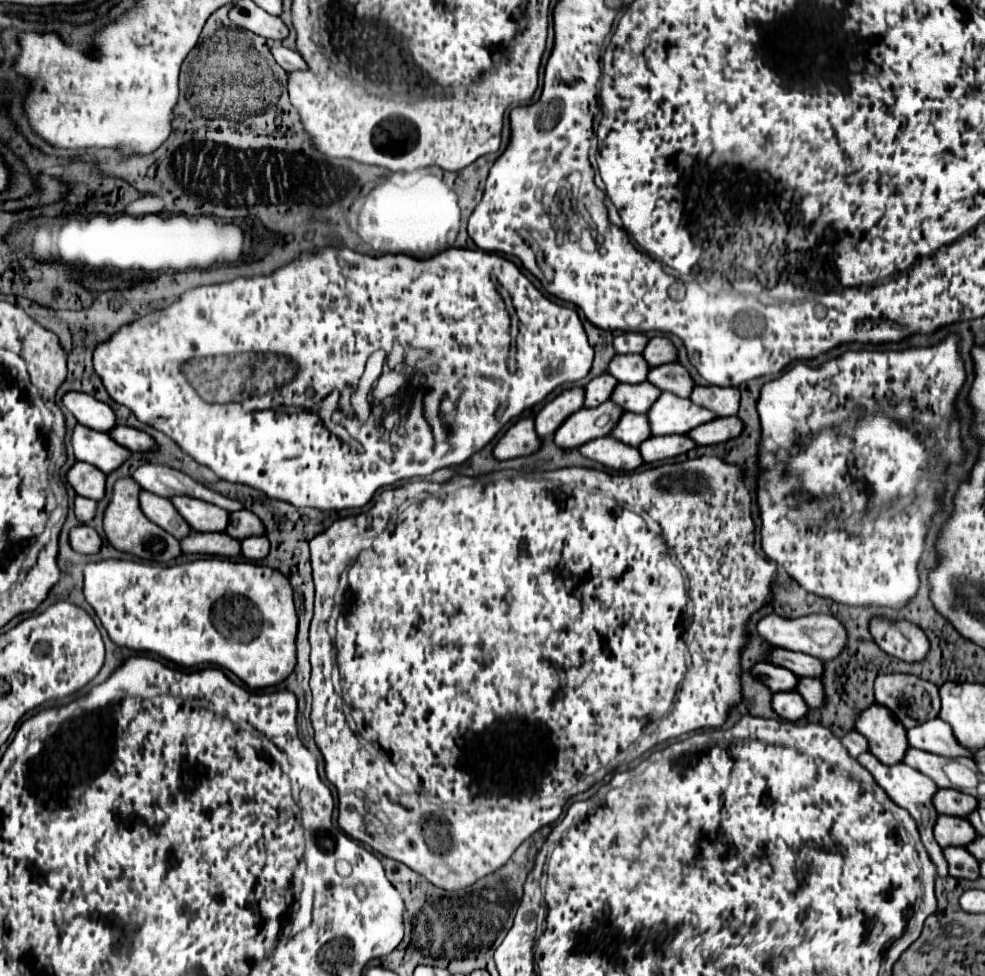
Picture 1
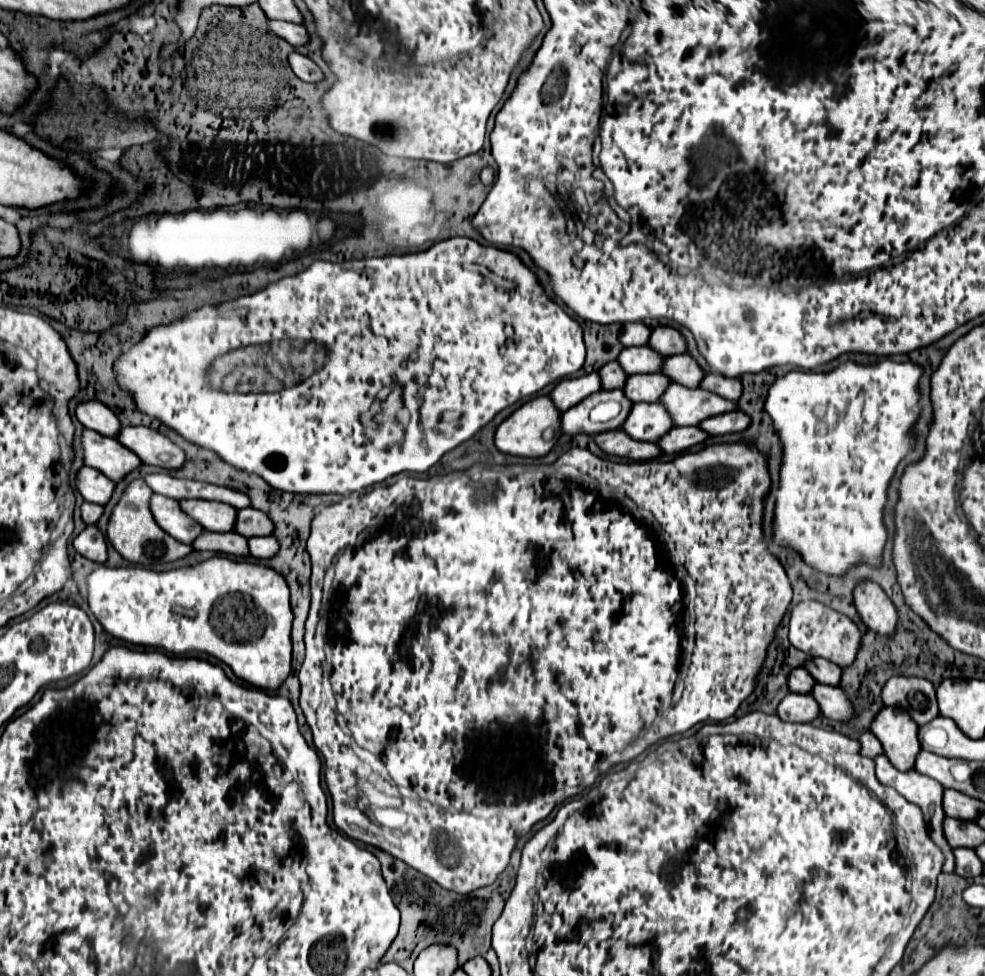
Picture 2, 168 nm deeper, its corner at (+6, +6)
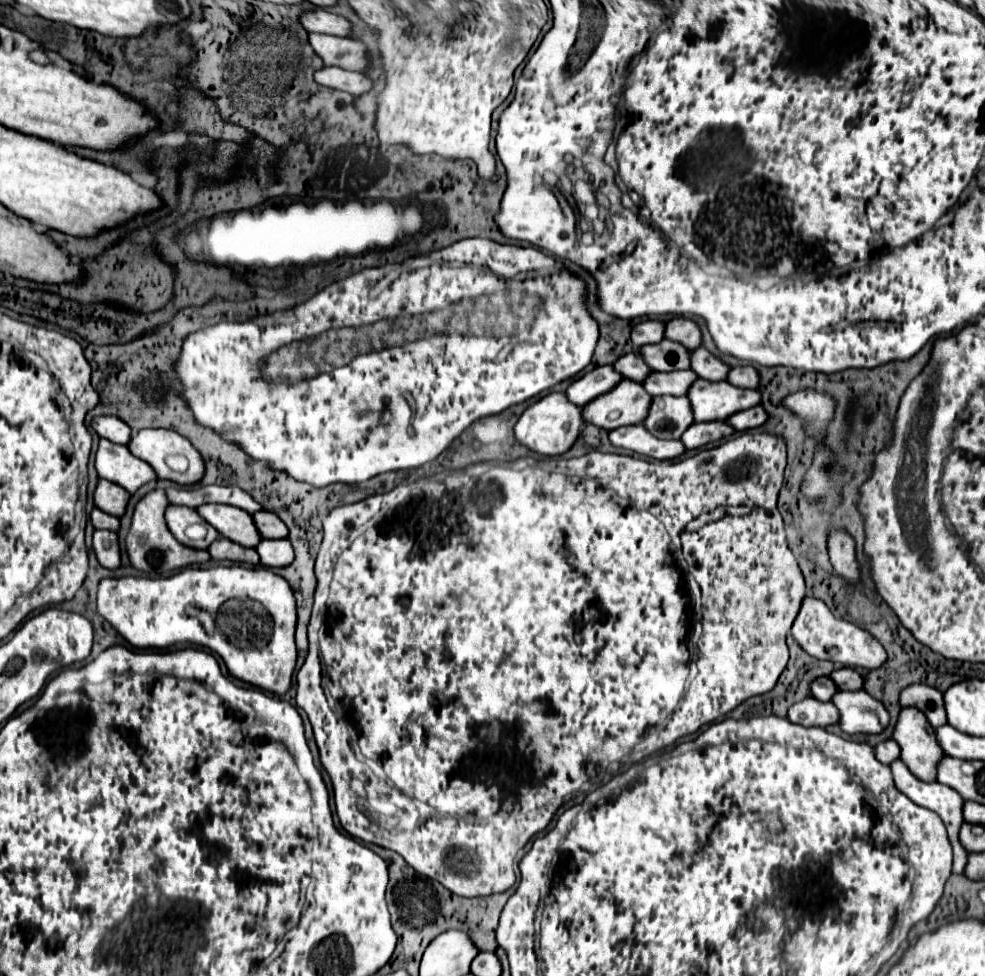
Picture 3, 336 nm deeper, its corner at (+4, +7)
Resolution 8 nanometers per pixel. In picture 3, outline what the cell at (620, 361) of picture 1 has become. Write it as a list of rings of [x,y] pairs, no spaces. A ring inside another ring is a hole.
[[[661,340],[657,344],[641,346],[637,354],[643,356],[643,362],[647,362],[647,366],[657,372],[673,372],[689,368],[689,352],[673,340]]]

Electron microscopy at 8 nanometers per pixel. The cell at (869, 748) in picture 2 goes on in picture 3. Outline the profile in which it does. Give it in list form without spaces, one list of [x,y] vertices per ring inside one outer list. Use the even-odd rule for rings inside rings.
[[[895,740],[879,742],[879,744],[875,746],[875,756],[877,756],[879,762],[891,764],[895,758],[899,758],[899,746],[895,744]]]

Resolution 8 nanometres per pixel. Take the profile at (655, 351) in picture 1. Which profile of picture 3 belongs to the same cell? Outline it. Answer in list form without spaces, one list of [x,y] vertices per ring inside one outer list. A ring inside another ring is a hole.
[[[673,318],[671,322],[667,322],[665,338],[677,340],[689,352],[693,352],[695,348],[701,346],[701,332],[699,332],[699,328],[697,328],[697,324],[693,320],[687,320],[687,318]]]

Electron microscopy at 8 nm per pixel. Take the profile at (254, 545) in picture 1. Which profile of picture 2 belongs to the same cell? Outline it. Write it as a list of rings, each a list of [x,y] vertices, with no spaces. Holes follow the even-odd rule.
[[[273,535],[253,537],[253,539],[249,539],[249,549],[255,559],[271,559],[279,551],[279,541]]]

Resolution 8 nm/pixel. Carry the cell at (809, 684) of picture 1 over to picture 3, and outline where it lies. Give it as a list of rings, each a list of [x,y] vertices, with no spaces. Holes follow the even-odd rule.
[[[839,690],[831,702],[839,710],[839,726],[847,734],[877,734],[889,724],[885,706],[865,690]]]

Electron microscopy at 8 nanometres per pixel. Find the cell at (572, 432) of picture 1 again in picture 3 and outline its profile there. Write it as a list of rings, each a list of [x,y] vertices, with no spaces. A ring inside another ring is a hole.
[[[621,380],[613,390],[583,406],[583,422],[595,424],[603,430],[641,424],[647,416],[649,404],[651,396],[639,382]]]

